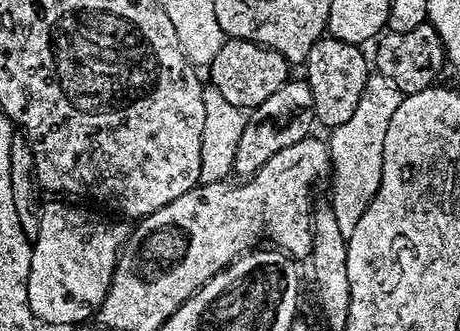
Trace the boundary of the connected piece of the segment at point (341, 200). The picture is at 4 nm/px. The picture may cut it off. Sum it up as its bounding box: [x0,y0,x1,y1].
[327,74,402,236]

